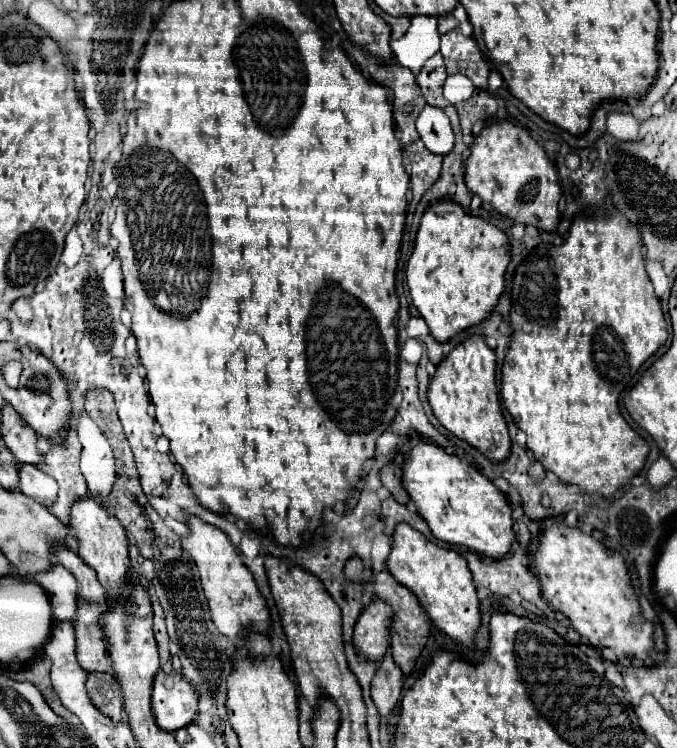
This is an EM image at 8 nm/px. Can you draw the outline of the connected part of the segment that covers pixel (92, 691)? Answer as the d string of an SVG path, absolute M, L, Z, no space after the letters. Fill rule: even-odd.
M89 672L85 686L87 686L89 698L101 710L101 714L109 716L115 724L121 724L123 722L123 696L121 696L121 688L115 676L109 672Z

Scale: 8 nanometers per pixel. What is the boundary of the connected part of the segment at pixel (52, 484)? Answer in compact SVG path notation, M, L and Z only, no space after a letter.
M17 464L19 470L19 490L23 494L27 494L29 498L47 504L53 502L57 496L57 482L43 474L41 470L37 470L31 464Z

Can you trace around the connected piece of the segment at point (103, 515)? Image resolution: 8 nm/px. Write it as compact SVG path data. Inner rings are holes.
M85 496L73 502L67 526L73 532L73 538L77 540L77 554L97 572L97 578L105 588L109 600L119 598L119 590L127 580L127 570L131 568L127 552L127 536L121 522L115 516L111 516L107 508L101 506L93 496Z

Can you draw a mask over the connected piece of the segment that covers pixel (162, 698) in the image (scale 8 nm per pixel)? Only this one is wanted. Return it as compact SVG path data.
M157 672L151 690L151 708L161 730L173 732L187 726L197 712L191 684L177 672Z

